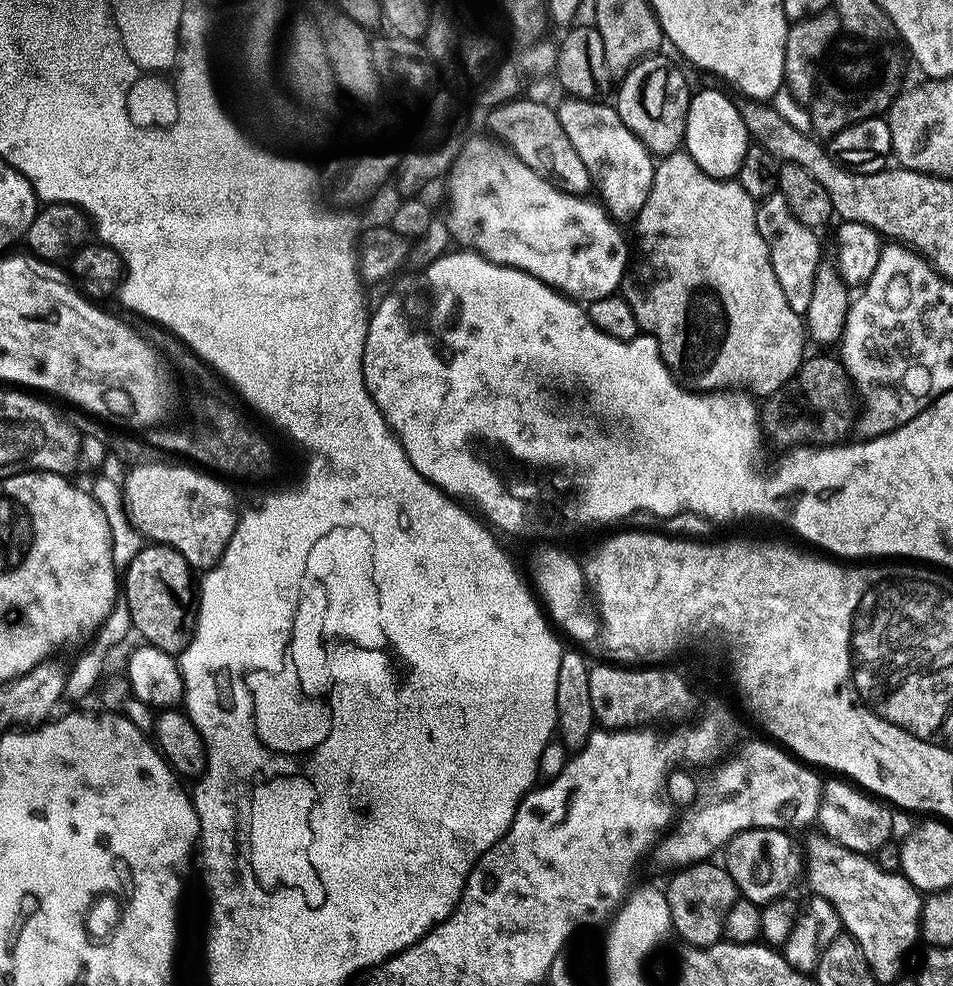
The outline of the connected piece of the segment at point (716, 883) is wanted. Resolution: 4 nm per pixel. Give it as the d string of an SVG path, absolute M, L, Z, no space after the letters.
M697 862L681 867L664 888L664 897L670 906L672 927L685 945L693 948L709 948L724 935L724 923L730 906L738 899L736 883L730 878L727 868L716 862Z

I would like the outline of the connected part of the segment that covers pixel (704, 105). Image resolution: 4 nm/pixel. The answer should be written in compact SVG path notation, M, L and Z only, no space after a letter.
M704 88L697 96L695 93L689 99L683 147L706 174L716 180L733 179L739 173L749 146L750 135L738 104L726 93L719 92L716 88Z

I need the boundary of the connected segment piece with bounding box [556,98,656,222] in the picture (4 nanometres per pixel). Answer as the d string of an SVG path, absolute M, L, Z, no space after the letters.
M564 98L556 108L558 122L570 138L574 150L590 170L599 203L605 212L617 222L635 221L646 206L646 198L652 189L656 164L654 157L633 132L622 122L611 103L600 104L596 100Z

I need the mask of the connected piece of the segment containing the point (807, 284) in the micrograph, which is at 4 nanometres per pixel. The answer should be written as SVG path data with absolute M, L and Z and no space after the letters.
M777 190L770 198L759 201L756 205L756 221L758 234L766 242L766 250L770 250L770 266L774 266L774 275L778 277L778 286L782 286L782 294L786 297L790 310L801 318L810 310L810 301L814 291L814 276L818 274L818 266L822 262L820 256L820 240L817 229L803 225L791 213L790 203Z

